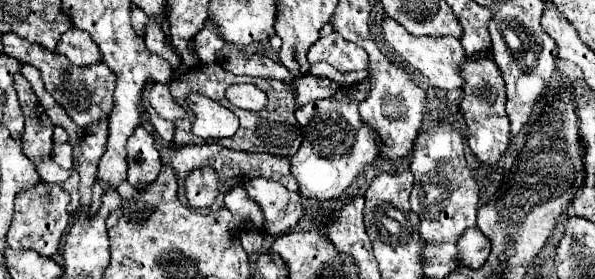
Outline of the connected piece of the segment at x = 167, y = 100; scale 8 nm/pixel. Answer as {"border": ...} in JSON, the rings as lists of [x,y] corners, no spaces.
{"border":[[[154,84],[154,88],[150,90],[150,104],[154,106],[160,118],[166,120],[186,118],[184,108],[170,94],[170,84]]]}

